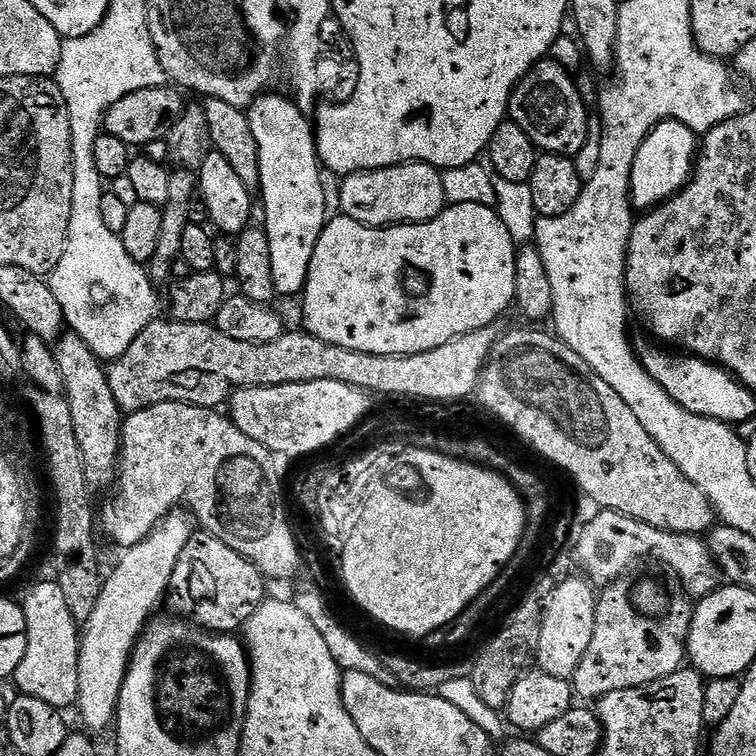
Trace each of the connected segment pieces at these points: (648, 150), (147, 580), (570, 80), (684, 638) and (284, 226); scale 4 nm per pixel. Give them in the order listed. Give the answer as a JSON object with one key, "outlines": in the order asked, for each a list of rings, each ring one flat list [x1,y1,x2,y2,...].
{"outlines":[[[663,120,638,146,634,166,630,174,632,207,636,210,651,210,682,191,692,177,698,155,698,136,677,120]],[[173,510,138,546,123,549,121,556,124,557,113,566,109,576,107,573,103,577,98,606,94,606,94,614,90,614,80,633,75,707,80,708,80,720,89,728,89,733,104,732,107,728,109,731,113,727,132,651,148,621,153,619,155,612,152,611,167,597,174,566,182,550,186,550,193,531,193,521,183,511]],[[552,59,539,60,516,83,508,103,508,116,511,123,526,130,530,142,534,142,541,153,575,158,586,145,590,108,578,94,573,73,568,73,558,61]],[[620,576,599,593,594,638,571,678,572,691,584,699,581,701,599,702,606,694,614,694,614,690,646,686,674,674,685,663,694,607,688,593,676,590,672,596,666,585,648,576,637,580,629,576]],[[268,90,246,110,250,130,254,133,254,142,258,142,258,170,260,171,258,200,259,203,260,200,264,203,262,227,270,238,270,266,274,269,274,290,276,296,280,298,299,297,303,293,310,274,310,262,314,258,314,246,318,246,318,238,330,219,328,196,324,193,325,173,322,171,320,158,316,154,313,121,309,117,307,120,304,117,307,116,305,109,301,108,291,95,288,96,279,96,276,90]]]}

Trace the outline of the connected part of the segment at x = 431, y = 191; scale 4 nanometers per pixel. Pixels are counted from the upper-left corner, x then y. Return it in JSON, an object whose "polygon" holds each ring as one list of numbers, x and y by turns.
{"polygon":[[399,164,369,172,355,172,352,176,343,177,339,183,339,211,345,216,354,218,354,222,369,224,372,228,387,228,394,224,421,224,427,220,433,220,446,207,442,190,442,175,428,164]]}

